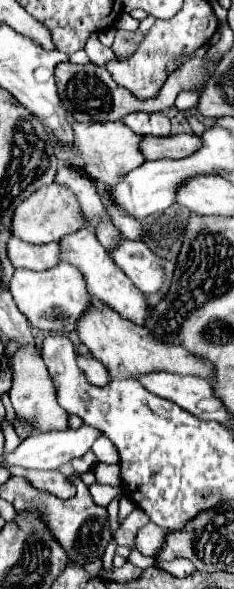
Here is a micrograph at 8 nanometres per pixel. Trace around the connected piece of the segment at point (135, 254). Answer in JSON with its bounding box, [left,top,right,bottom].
[111,238,165,294]

